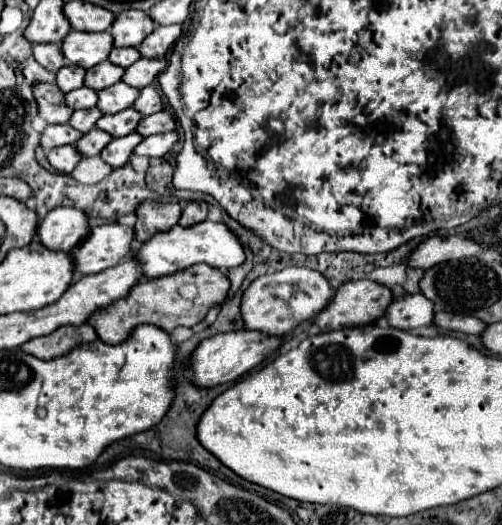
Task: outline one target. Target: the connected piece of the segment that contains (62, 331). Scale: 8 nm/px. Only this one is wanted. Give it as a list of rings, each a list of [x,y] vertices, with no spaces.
[[[81,324],[81,326],[61,326],[55,332],[47,334],[47,336],[39,336],[33,338],[29,342],[25,342],[21,346],[21,350],[25,350],[27,354],[33,354],[37,358],[53,358],[53,356],[61,356],[67,354],[71,348],[85,344],[85,342],[93,342],[97,338],[93,326],[89,324]]]

